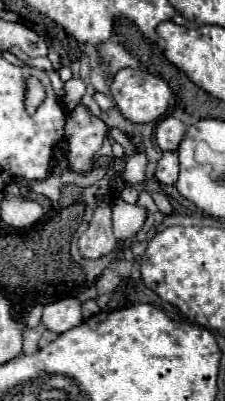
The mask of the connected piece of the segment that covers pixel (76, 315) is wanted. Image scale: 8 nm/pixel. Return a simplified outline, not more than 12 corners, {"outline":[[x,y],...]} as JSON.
{"outline":[[64,298],[44,306],[42,322],[62,334],[84,322],[82,302]]}

